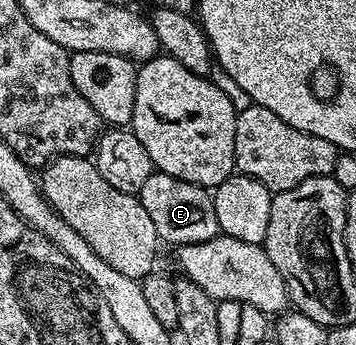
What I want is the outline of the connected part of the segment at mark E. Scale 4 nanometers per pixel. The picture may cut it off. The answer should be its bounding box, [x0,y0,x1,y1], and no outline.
[140,172,220,243]

